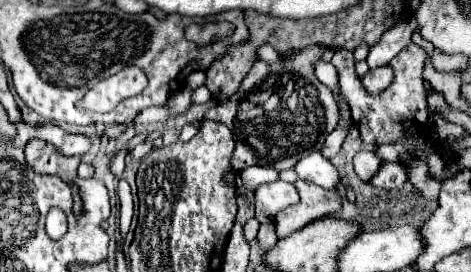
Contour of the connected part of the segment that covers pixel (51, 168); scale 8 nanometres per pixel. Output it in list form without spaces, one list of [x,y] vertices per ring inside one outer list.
[[[34,138],[26,146],[26,158],[28,158],[30,168],[36,174],[52,174],[52,176],[58,176],[72,186],[74,195],[73,211],[76,216],[80,216],[82,214],[82,200],[78,194],[78,188],[74,184],[76,168],[80,164],[80,156],[64,156],[50,142]]]

